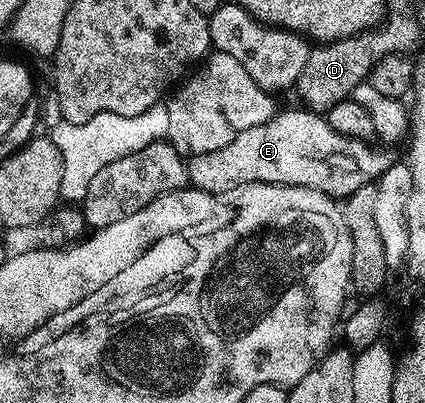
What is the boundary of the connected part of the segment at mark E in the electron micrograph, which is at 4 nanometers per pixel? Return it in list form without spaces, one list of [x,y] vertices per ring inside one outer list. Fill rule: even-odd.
[[[277,111],[269,121],[243,131],[222,149],[192,156],[187,161],[191,187],[200,192],[232,194],[245,184],[289,184],[318,190],[324,196],[347,198],[398,163],[391,147],[372,149],[369,141],[338,134],[321,113],[303,111]]]

